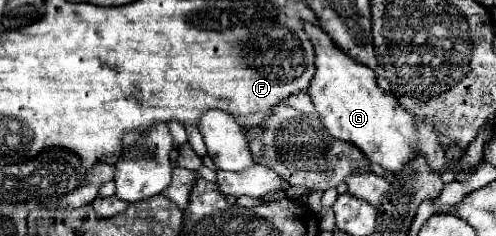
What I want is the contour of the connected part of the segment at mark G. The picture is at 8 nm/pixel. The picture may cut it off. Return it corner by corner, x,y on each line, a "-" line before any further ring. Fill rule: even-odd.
303,23
303,29
313,43
317,67
307,91
327,131
335,139
343,139
357,145
369,157
369,161
381,165
391,173
397,173
401,165
411,161
415,151
421,151
427,157
427,163
433,165
437,173
445,173
457,165
455,161
447,163
445,151
435,139
433,125
429,123
413,125
413,115
409,115
405,109
399,107
395,95
383,91
377,85
373,69
343,53
341,47
321,29
321,25

